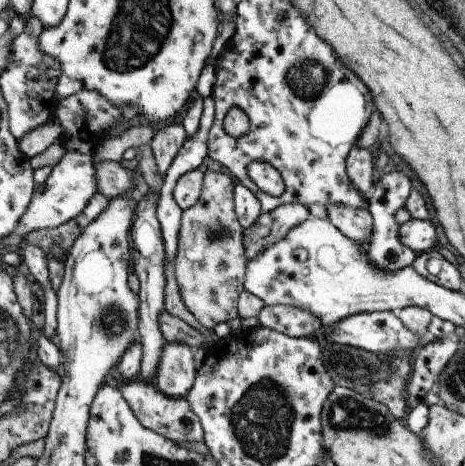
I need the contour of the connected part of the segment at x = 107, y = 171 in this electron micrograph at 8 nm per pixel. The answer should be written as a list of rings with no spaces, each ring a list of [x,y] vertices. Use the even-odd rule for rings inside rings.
[[[103,160],[93,163],[97,192],[111,199],[124,193],[134,192],[134,180],[130,171],[126,170],[119,162]]]

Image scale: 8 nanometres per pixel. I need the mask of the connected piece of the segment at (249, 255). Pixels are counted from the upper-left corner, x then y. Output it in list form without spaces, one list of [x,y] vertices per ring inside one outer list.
[[[300,203],[283,204],[270,212],[263,212],[251,227],[243,229],[247,262],[284,238],[292,228],[310,216],[308,208]]]

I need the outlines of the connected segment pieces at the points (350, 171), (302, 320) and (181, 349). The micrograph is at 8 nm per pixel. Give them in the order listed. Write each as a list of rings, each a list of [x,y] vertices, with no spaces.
[[[354,145],[347,156],[345,167],[352,186],[366,196],[370,195],[374,187],[375,164],[368,149],[361,149]]]
[[[265,305],[257,319],[260,326],[289,337],[310,337],[314,330],[323,326],[320,317],[312,315],[308,309],[288,305]]]
[[[178,341],[164,343],[157,366],[156,386],[174,398],[186,396],[197,373],[195,349]]]

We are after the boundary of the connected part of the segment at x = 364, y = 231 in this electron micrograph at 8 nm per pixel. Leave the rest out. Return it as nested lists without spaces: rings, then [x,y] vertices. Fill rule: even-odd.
[[[331,204],[327,206],[326,218],[344,236],[360,244],[364,250],[369,247],[369,236],[373,231],[373,220],[367,208],[352,208],[343,204]]]

